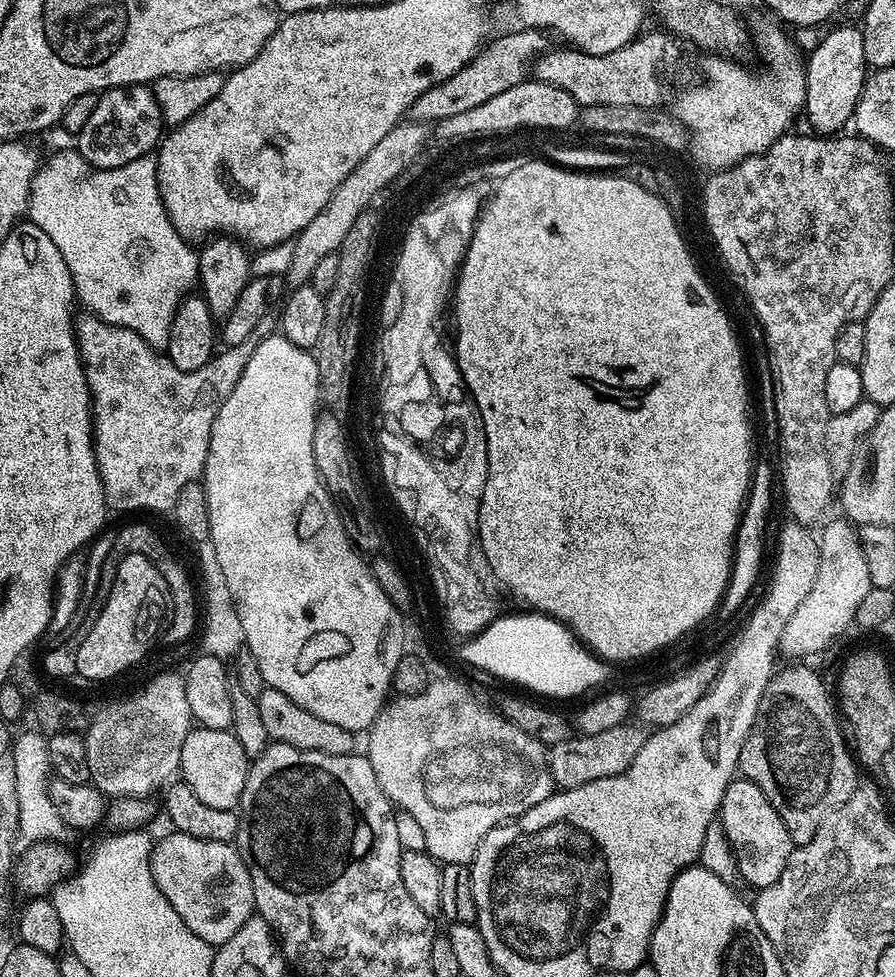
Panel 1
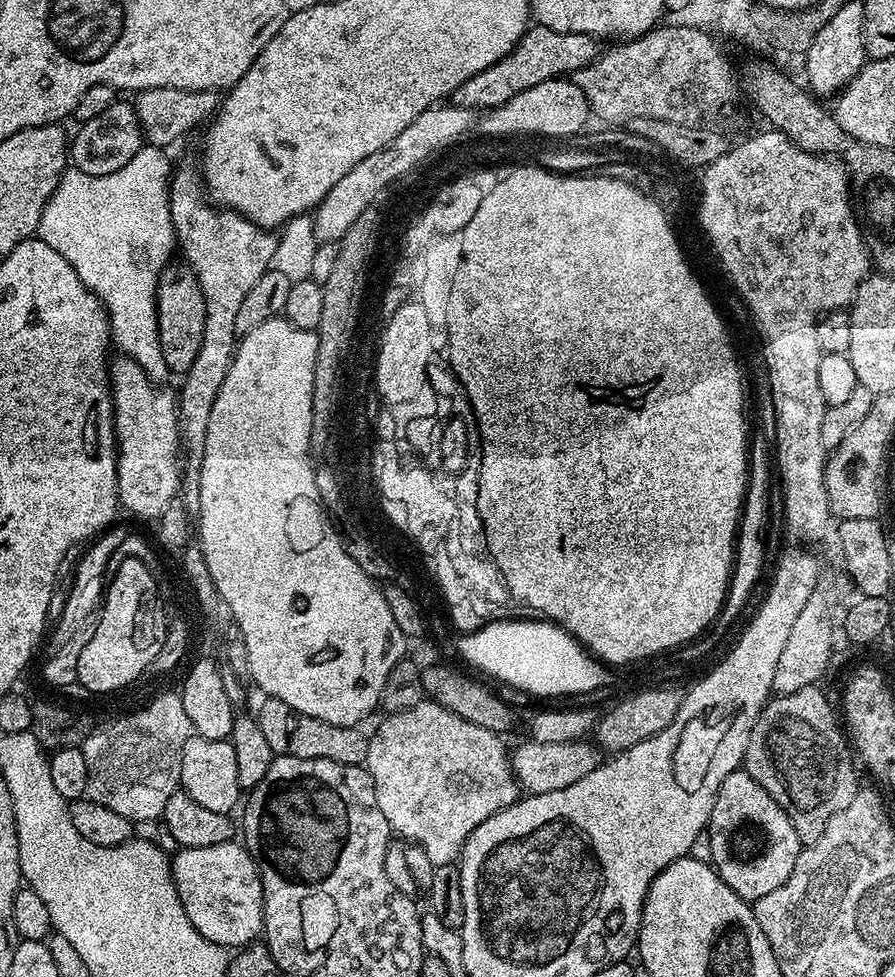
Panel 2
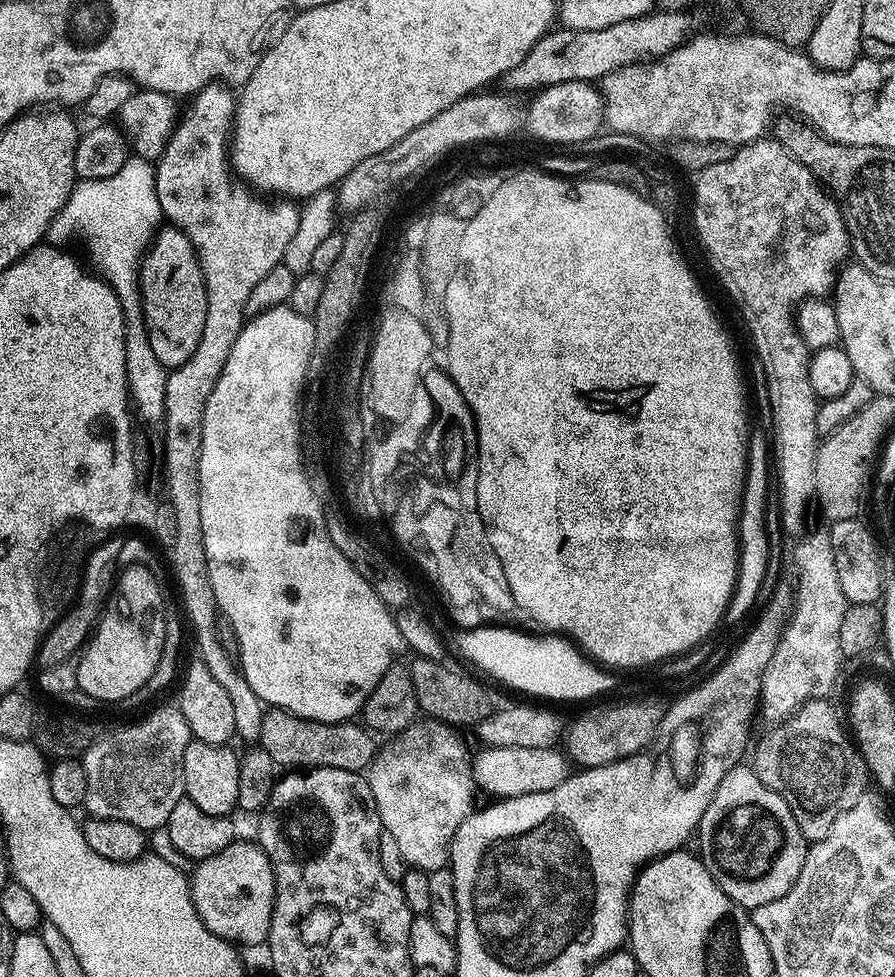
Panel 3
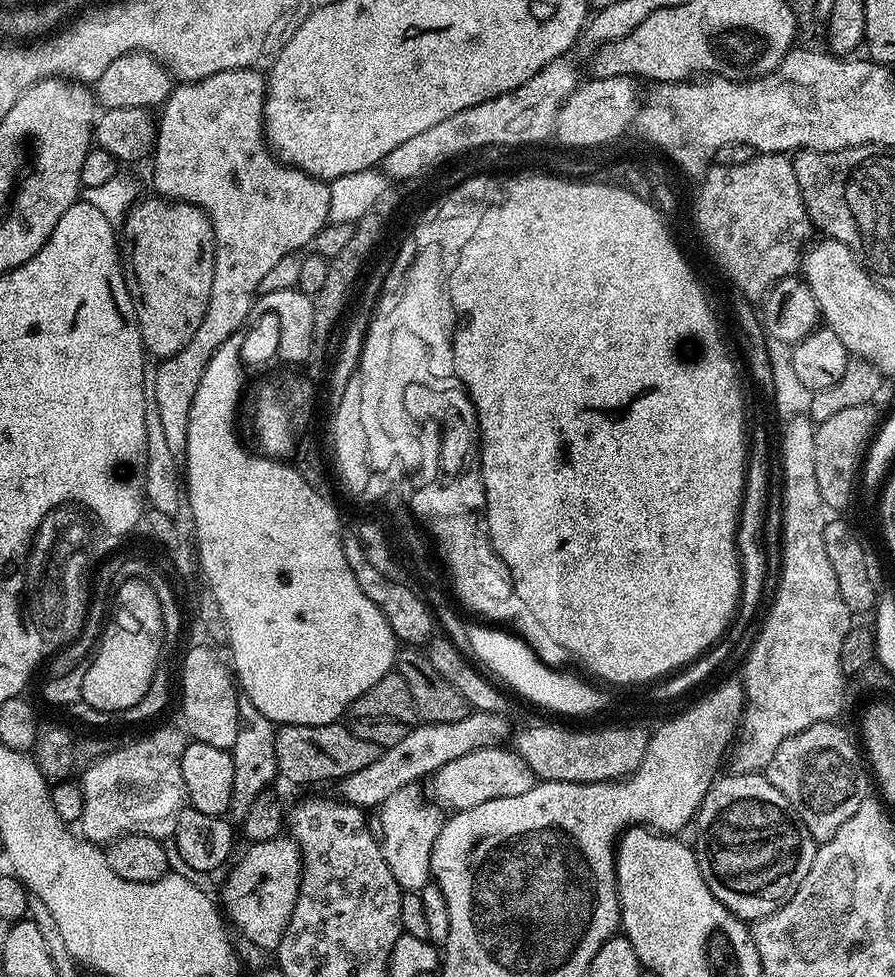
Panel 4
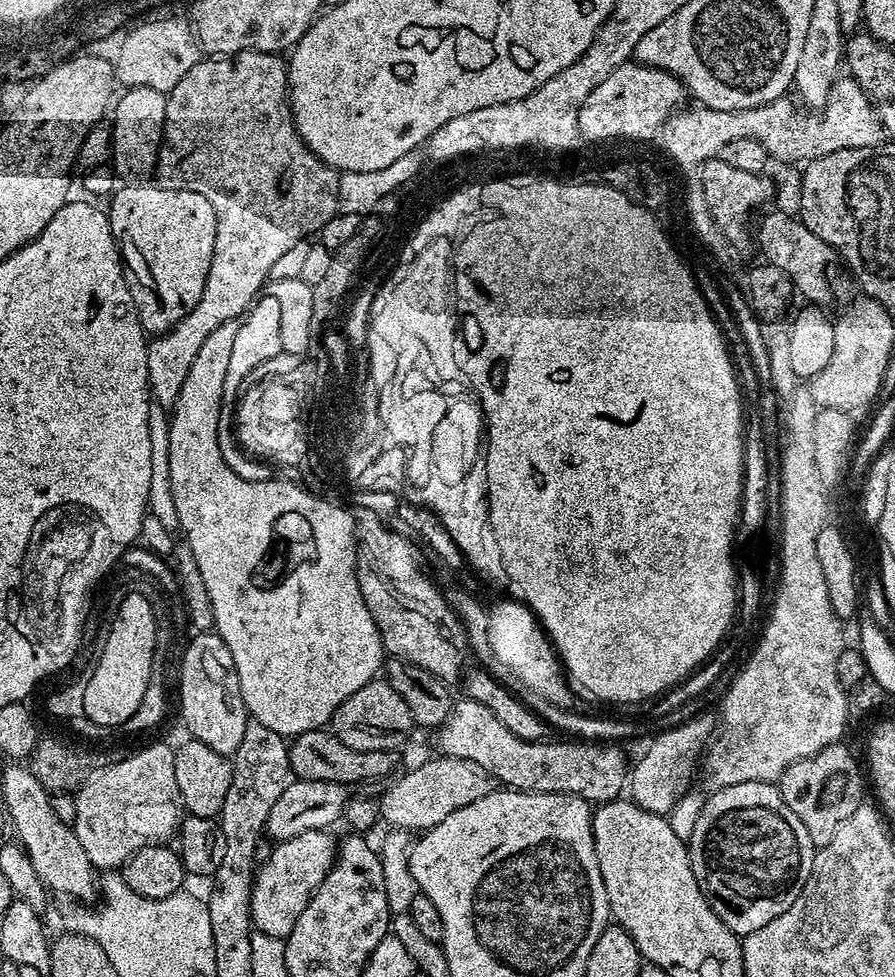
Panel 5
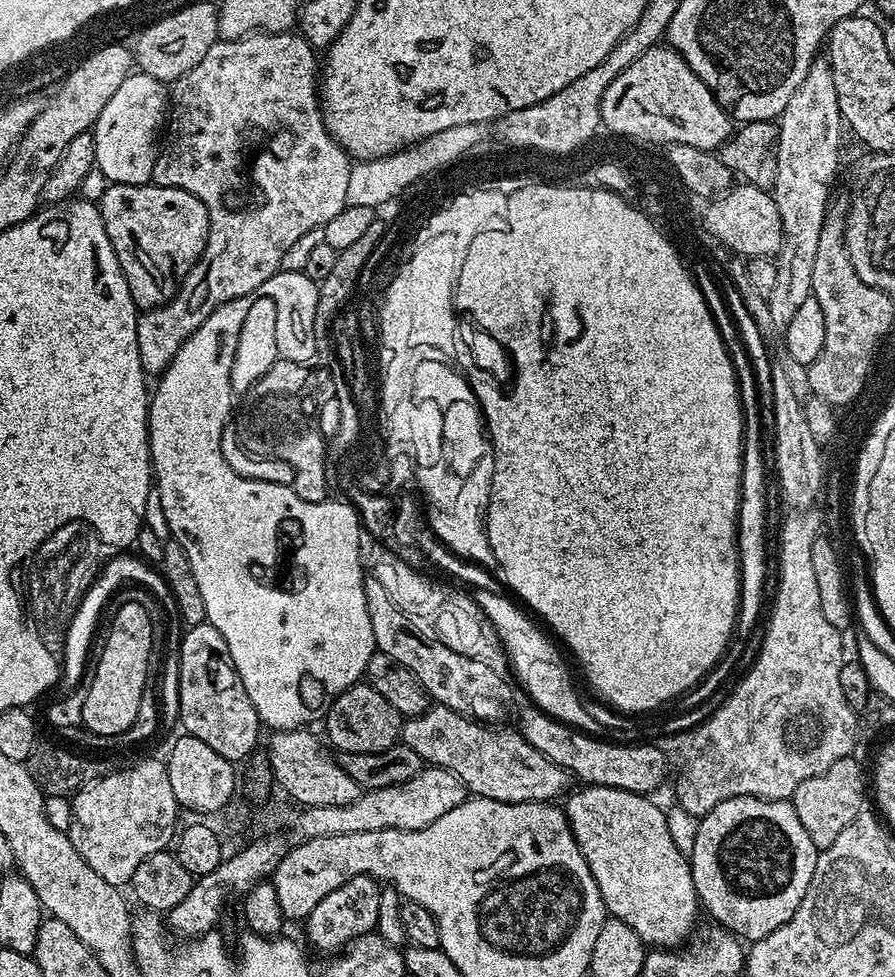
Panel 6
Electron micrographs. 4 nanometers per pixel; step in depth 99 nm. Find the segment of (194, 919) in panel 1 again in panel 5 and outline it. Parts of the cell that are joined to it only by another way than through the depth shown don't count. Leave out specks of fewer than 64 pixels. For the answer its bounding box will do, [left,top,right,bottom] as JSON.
[252,830,338,938]

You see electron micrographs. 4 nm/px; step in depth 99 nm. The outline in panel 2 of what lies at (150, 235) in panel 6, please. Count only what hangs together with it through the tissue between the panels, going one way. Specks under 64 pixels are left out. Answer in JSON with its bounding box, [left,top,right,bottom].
[156,263,206,374]

